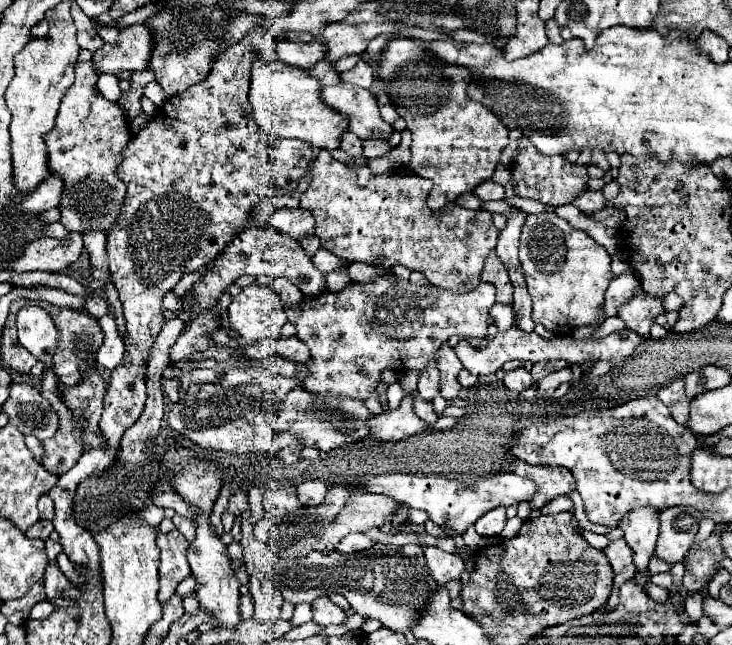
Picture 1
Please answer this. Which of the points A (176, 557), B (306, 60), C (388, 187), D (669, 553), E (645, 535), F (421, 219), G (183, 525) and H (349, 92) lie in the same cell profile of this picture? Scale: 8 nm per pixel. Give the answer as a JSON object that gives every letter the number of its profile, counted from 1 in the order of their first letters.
{"A":1,"B":2,"C":3,"D":4,"E":5,"F":3,"G":6,"H":7}

